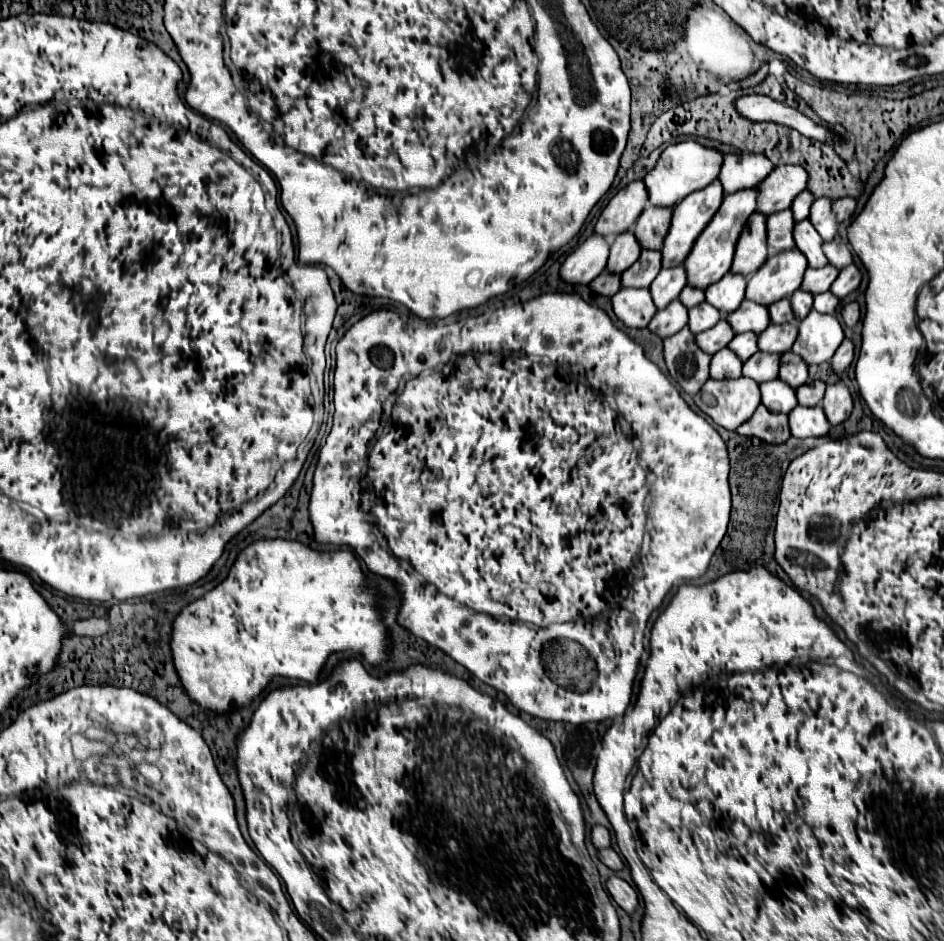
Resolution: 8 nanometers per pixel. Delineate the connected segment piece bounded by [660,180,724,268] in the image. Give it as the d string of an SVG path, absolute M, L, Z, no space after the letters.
M716 180L716 182L708 184L704 190L696 190L696 194L688 194L688 198L680 200L674 206L674 210L672 210L672 222L670 222L668 234L666 234L662 250L660 250L662 252L662 268L674 268L674 266L680 266L684 262L684 258L690 254L696 238L700 236L700 232L712 220L712 216L716 214L716 210L720 208L722 198L724 198L722 186Z

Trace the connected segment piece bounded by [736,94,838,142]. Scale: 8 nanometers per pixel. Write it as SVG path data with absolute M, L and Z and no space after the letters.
M746 94L746 96L736 98L736 112L740 112L740 116L752 122L776 122L776 124L790 126L794 130L800 130L800 134L808 138L816 138L820 142L838 140L834 132L812 122L798 110L786 106L784 102L776 102L768 96L762 96L762 94Z

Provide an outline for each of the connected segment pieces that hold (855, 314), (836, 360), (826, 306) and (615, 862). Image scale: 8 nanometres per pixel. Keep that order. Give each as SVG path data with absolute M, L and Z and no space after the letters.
M856 302L846 304L846 306L842 308L842 320L844 320L844 324L846 324L848 328L854 328L854 326L858 324L858 320L860 320L860 306L858 306Z
M846 338L846 340L840 344L840 348L836 350L836 354L830 358L830 366L832 366L834 372L844 372L844 370L850 366L852 358L854 358L854 346L852 346L852 342Z
M822 292L822 294L814 296L814 306L812 306L812 308L816 308L816 310L822 312L822 314L832 314L832 312L836 310L838 302L840 302L840 300L838 300L834 294Z
M606 848L606 850L598 850L596 852L596 856L598 856L598 860L602 862L602 864L606 864L610 870L620 870L622 866L624 866L624 862L622 862L622 858L612 850L612 848Z

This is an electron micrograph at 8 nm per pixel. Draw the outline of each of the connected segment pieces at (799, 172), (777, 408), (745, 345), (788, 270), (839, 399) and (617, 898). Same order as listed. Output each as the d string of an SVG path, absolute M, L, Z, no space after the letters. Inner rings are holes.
M776 166L772 174L768 174L768 178L756 186L756 212L772 214L790 208L796 194L806 190L806 182L808 174L802 170L802 166Z
M776 380L764 382L760 384L760 396L762 396L762 404L778 414L788 414L796 404L796 390L792 390L788 384Z
M744 332L744 334L738 334L732 338L732 342L728 344L728 348L732 348L732 352L740 358L740 360L748 360L752 354L758 352L758 346L756 346L756 334L752 332Z
M786 250L768 256L764 266L760 266L760 270L748 278L746 300L768 306L784 296L790 296L800 288L806 268L806 258L798 250Z
M842 384L828 386L826 394L822 398L822 408L832 426L842 424L852 412L852 396L850 396L848 388Z
M610 876L610 878L606 880L606 890L608 890L608 894L612 896L612 900L614 900L622 910L626 910L628 914L632 914L632 912L638 908L638 894L636 894L636 890L634 890L628 882L624 882L622 878Z

